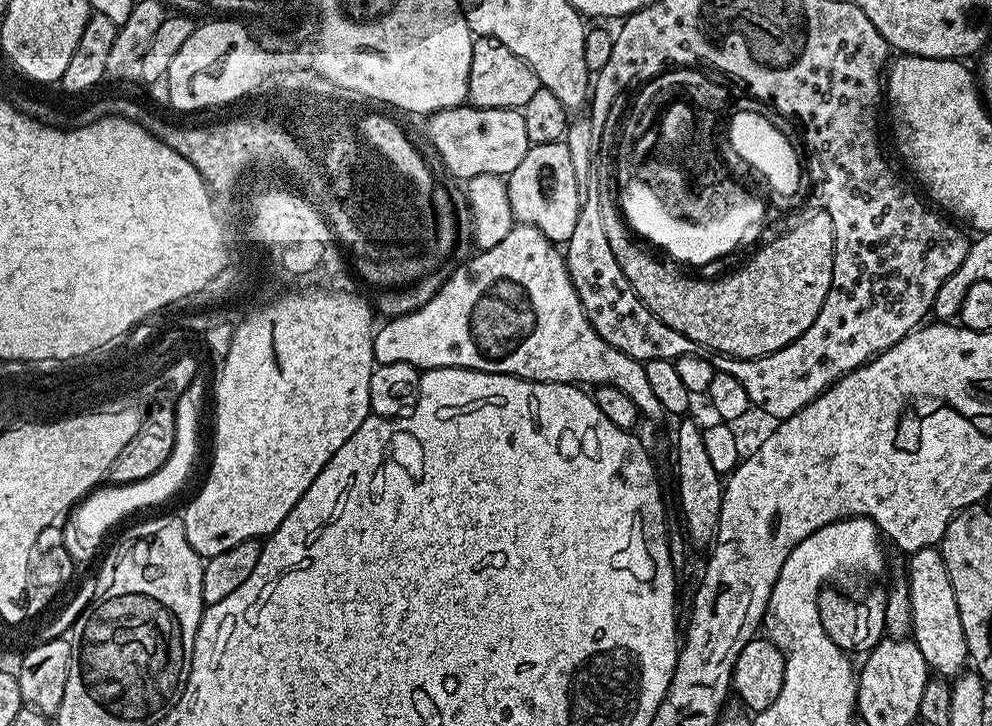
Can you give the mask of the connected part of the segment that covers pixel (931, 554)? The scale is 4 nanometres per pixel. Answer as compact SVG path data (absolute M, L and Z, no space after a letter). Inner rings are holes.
M939 547L923 548L911 553L908 564L908 608L912 611L911 639L915 640L922 658L937 677L955 678L965 671L969 663L966 634L962 630L962 618L958 614L958 602L954 598L954 586L950 586L950 574Z

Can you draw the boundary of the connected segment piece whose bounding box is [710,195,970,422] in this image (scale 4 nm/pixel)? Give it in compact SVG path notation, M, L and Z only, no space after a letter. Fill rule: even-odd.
M917 195L914 198L906 198L902 204L898 204L898 208L888 212L890 216L884 218L882 224L888 232L878 230L876 234L870 234L878 238L864 238L866 242L850 242L858 238L846 238L840 232L838 242L834 242L836 252L832 255L832 285L810 330L790 342L790 346L753 360L738 360L734 356L713 352L710 356L713 366L718 372L734 374L734 378L738 378L738 382L742 382L742 387L746 389L749 405L755 411L757 408L758 411L773 416L773 421L779 422L814 402L818 394L825 392L830 385L853 372L858 366L867 364L878 354L890 350L890 346L906 338L906 334L921 327L925 319L923 316L932 312L932 304L942 282L946 282L946 278L954 274L958 266L962 266L968 253L970 240L969 237L964 237L965 229L957 226L951 219L940 220L941 213L931 210L936 211Z

